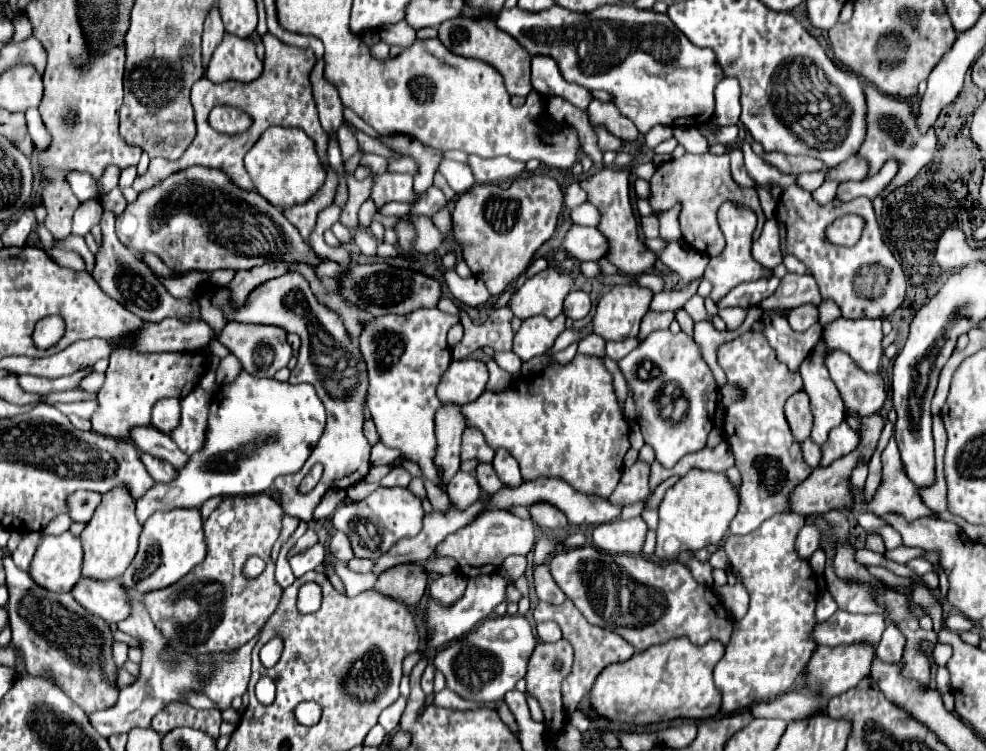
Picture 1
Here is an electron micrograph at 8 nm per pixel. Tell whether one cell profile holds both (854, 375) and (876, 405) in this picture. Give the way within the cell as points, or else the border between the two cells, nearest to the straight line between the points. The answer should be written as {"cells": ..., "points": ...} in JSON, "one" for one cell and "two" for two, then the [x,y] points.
{"cells":"one","points":[[878,400]]}

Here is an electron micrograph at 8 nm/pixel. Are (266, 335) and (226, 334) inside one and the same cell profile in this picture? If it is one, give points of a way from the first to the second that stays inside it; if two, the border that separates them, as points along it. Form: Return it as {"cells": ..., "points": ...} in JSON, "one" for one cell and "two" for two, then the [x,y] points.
{"cells":"one","points":[[246,333]]}

